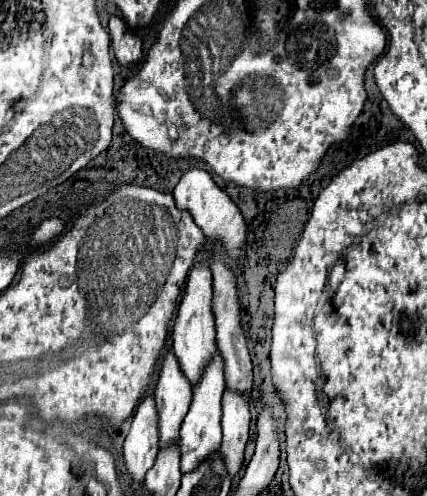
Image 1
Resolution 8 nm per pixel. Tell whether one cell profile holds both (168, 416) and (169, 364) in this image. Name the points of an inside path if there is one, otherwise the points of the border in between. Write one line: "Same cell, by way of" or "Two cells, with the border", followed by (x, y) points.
Same cell, by way of (174, 380)

